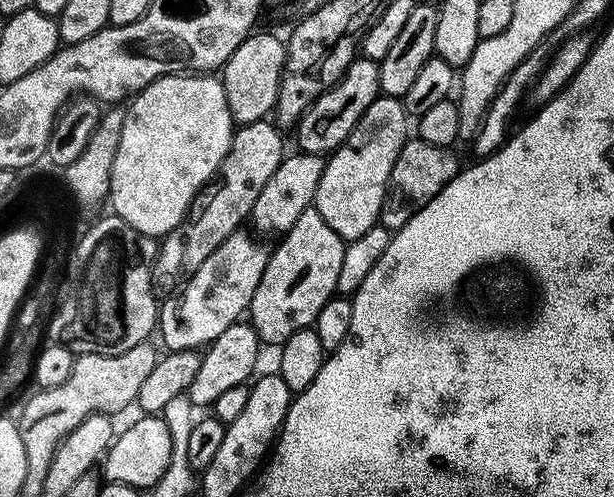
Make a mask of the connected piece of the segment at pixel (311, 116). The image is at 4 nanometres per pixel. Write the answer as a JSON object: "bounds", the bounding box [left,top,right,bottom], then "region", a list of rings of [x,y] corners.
{"bounds":[297,57,383,157],"region":[[[365,57],[354,60],[347,68],[346,75],[335,84],[330,91],[326,91],[320,98],[303,113],[297,120],[299,152],[307,155],[329,157],[338,148],[343,147],[350,140],[350,135],[360,125],[364,113],[372,109],[372,105],[383,94],[380,85],[380,66],[377,62]]]}

